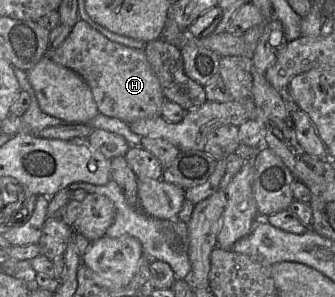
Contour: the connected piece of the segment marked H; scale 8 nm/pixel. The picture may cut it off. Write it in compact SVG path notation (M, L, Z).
M79 19L62 44L45 56L78 73L90 87L100 113L126 123L161 116L166 100L145 51L113 42Z

